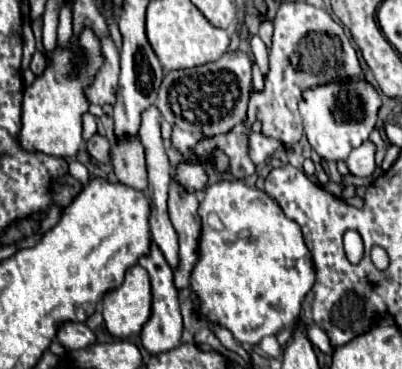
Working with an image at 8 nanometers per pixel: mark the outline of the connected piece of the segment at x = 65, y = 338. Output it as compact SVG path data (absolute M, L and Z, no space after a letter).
M63 324L57 332L59 344L67 350L83 350L95 342L95 334L85 324Z

